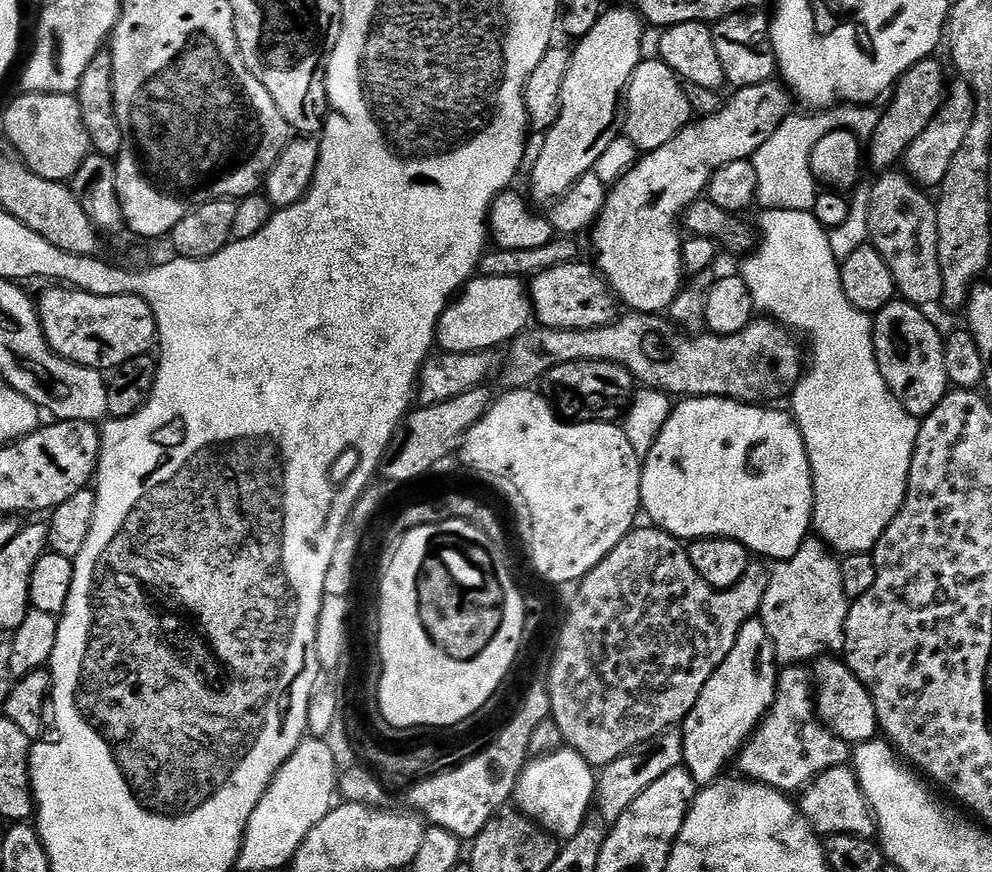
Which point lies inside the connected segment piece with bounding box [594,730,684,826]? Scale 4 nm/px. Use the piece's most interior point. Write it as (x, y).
(621, 781)

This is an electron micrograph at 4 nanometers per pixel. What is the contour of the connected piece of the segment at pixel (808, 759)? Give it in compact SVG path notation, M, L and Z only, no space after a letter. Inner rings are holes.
M798 664L781 667L776 677L774 702L740 750L739 775L785 794L796 794L813 784L826 770L848 764L849 760L850 746L835 736L816 712L811 671Z

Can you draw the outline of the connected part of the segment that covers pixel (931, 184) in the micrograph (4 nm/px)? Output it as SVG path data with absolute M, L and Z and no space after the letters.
M960 82L957 85L956 89L953 87L945 95L936 117L926 126L926 130L922 130L922 134L918 134L914 142L910 142L910 150L902 161L907 175L924 190L939 189L940 183L946 178L946 170L950 170L950 162L954 162L954 154L958 154L962 141L970 130L970 122L974 122L976 96L969 84Z

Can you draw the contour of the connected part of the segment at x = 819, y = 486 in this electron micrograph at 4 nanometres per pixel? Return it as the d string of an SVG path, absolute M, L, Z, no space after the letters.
M770 209L759 215L758 247L743 257L742 275L746 286L757 309L765 317L783 324L801 337L808 336L812 343L806 371L790 397L790 411L800 427L810 458L814 486L812 526L815 535L820 535L840 554L871 553L906 498L920 420L905 410L878 370L872 337L873 317L858 310L850 298L846 298L840 277L841 261L838 256L836 260L832 240L828 237L831 236L829 229L823 228L811 212L802 210Z

